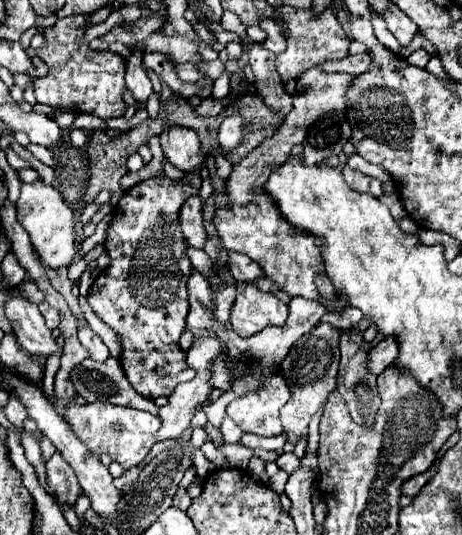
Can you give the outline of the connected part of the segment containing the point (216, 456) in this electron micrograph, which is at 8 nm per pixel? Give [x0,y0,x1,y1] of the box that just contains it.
[201,442,229,468]

